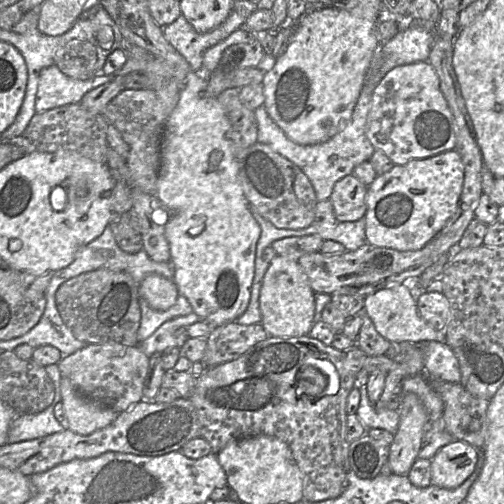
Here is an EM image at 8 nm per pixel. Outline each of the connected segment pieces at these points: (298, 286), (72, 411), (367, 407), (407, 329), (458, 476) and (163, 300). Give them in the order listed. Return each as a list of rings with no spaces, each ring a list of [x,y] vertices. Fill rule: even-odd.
[[[276,255],[264,274],[260,289],[261,324],[268,336],[298,337],[308,335],[314,323],[315,292],[297,261]]]
[[[67,378],[60,379],[61,403],[67,417],[67,429],[89,435],[110,425],[118,413],[78,394]]]
[[[366,385],[359,388],[360,402],[356,411],[357,416],[366,429],[381,428],[395,435],[399,426],[399,413],[386,407],[376,409],[369,400]]]
[[[392,284],[364,299],[364,312],[372,320],[376,330],[390,343],[423,341],[445,342],[444,331],[437,331],[421,318],[416,302],[416,290],[411,284]]]
[[[453,440],[431,459],[431,484],[440,488],[459,487],[474,471],[478,451],[469,443]]]
[[[158,274],[148,275],[139,285],[139,297],[154,310],[168,310],[176,303],[179,295],[175,282]]]

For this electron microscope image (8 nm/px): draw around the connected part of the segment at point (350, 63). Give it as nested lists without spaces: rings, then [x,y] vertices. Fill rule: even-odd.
[[[336,8],[306,12],[297,20],[287,51],[277,58],[275,66],[265,74],[262,81],[264,105],[268,114],[293,142],[302,145],[326,142],[350,120],[376,50],[380,47],[375,22]]]

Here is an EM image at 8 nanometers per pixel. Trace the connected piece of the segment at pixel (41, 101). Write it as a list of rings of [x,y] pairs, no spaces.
[[[56,65],[43,68],[39,73],[35,101],[36,113],[80,103],[86,93],[111,81],[115,75],[95,76],[89,80],[78,80],[64,75]]]

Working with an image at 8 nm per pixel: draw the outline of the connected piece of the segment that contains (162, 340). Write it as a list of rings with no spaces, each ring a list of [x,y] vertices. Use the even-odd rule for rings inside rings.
[[[195,312],[173,318],[163,323],[150,337],[137,343],[137,347],[150,358],[155,353],[163,353],[170,347],[182,347],[188,340],[187,327],[202,321]]]

